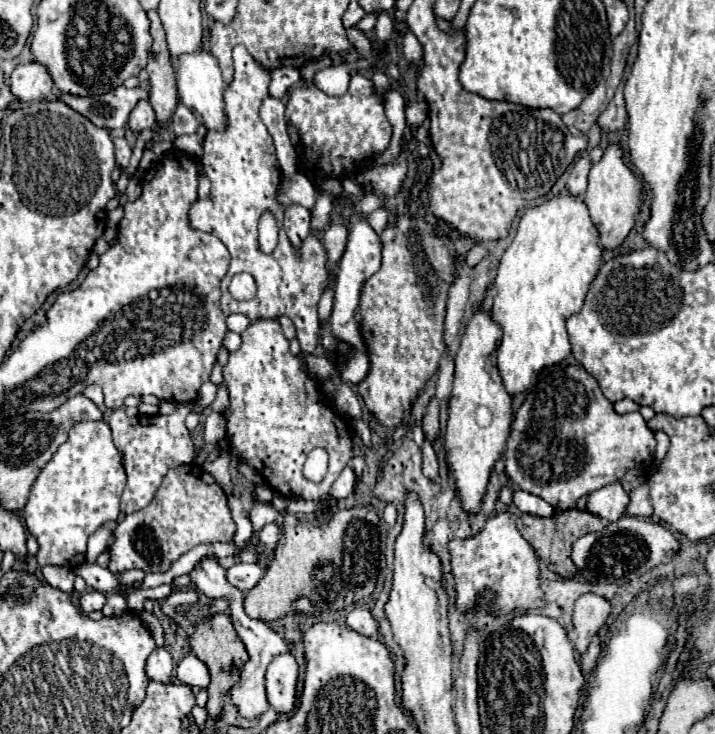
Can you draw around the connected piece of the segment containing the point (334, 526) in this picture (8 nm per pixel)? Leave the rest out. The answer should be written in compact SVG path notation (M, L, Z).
M274 492L272 504L284 516L282 536L264 578L246 594L244 610L256 620L278 620L292 612L296 596L306 594L318 610L336 612L374 592L380 572L382 522L376 506L354 506L332 512L332 522L324 518L298 520L288 514L288 498Z

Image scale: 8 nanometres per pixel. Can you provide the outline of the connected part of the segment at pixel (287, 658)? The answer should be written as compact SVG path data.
M290 652L276 656L266 672L266 696L268 704L278 714L288 714L296 704L296 680L298 664Z

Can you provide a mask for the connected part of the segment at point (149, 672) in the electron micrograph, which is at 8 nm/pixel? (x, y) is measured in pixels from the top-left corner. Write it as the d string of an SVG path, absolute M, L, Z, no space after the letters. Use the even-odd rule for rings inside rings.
M156 648L146 662L146 676L152 682L160 682L166 684L170 682L170 674L172 674L172 656L168 654L166 648Z

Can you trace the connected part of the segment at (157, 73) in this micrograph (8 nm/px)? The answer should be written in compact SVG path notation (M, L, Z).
M150 10L148 18L152 20L150 34L154 38L146 66L146 72L150 72L150 104L156 112L158 124L164 124L174 114L178 104L176 80L174 80L174 68L166 44L166 34L158 18L158 12Z

